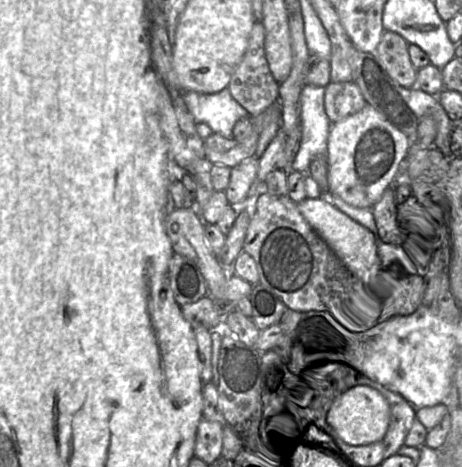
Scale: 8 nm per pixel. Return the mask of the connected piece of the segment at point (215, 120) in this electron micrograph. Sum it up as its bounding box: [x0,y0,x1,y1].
[184,88,249,138]

